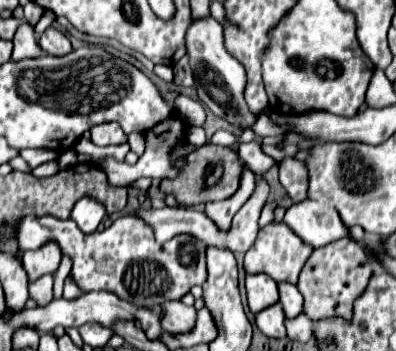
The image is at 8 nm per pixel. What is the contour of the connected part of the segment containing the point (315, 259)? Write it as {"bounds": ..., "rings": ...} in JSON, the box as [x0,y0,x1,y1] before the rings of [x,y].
{"bounds":[298,239,374,321],"rings":[[[340,239],[336,243],[328,243],[320,249],[314,249],[308,263],[304,265],[298,281],[298,291],[304,297],[304,313],[312,321],[342,317],[352,321],[352,303],[364,289],[374,275],[374,267],[362,247],[352,239]]]}

